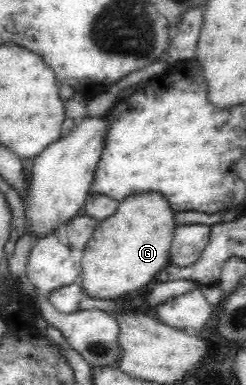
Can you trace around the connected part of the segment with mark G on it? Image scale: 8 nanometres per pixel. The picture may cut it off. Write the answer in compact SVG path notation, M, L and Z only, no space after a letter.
M158 192L137 193L119 201L117 212L113 216L97 221L92 238L78 263L83 292L91 298L115 300L115 298L125 298L127 294L137 292L155 280L158 273L170 264L170 247L176 227L174 216L175 212L168 200Z

